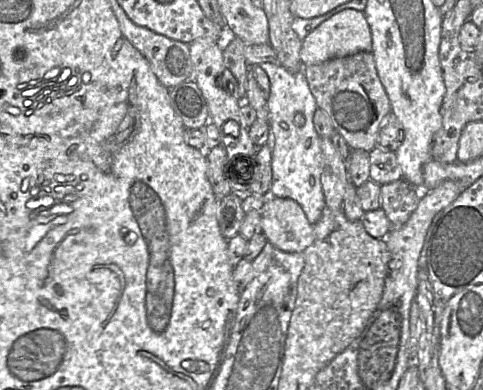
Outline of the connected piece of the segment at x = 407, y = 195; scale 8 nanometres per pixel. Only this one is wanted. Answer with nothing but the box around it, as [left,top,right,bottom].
[381,178,421,228]

